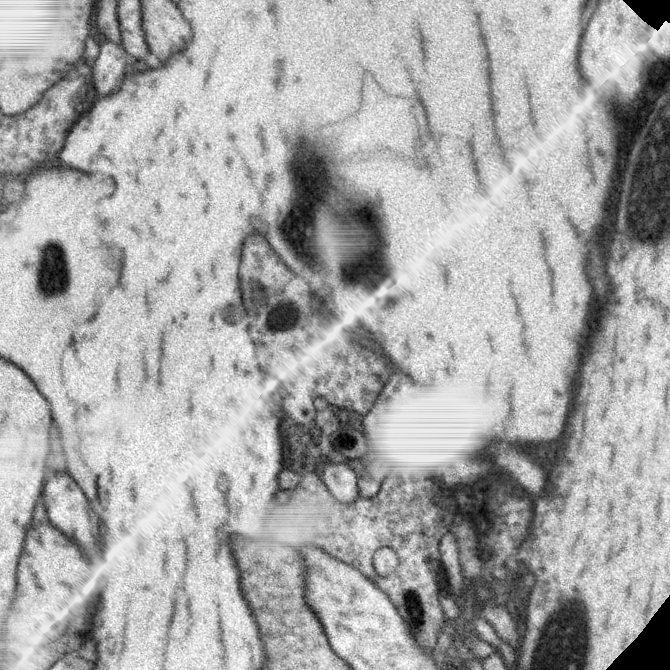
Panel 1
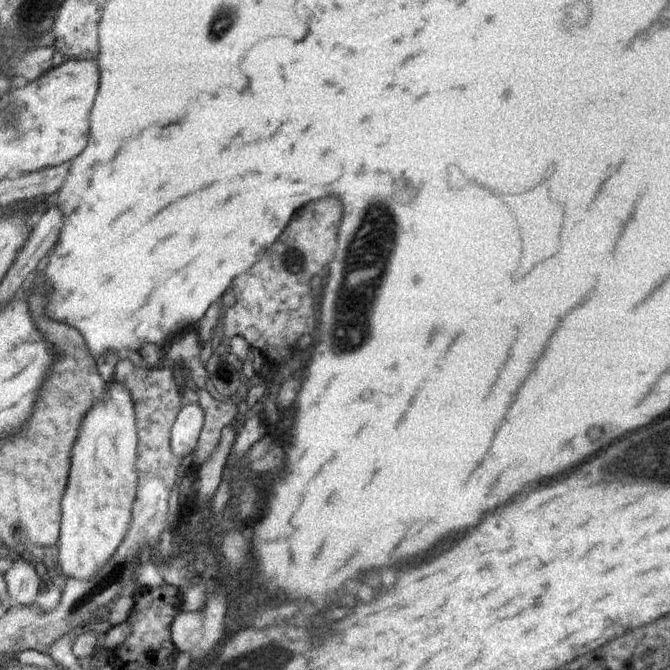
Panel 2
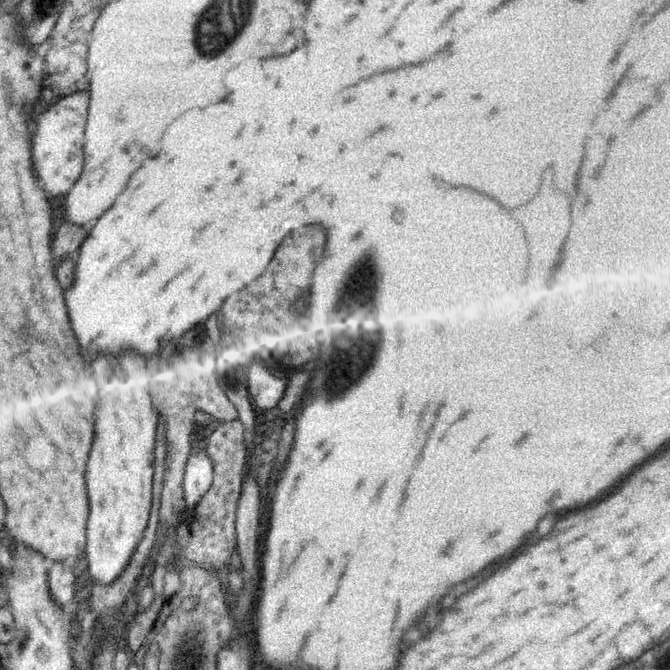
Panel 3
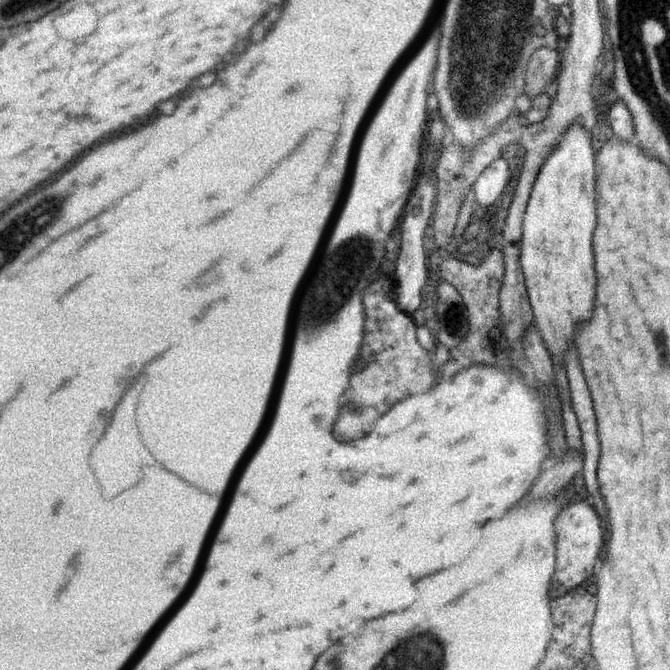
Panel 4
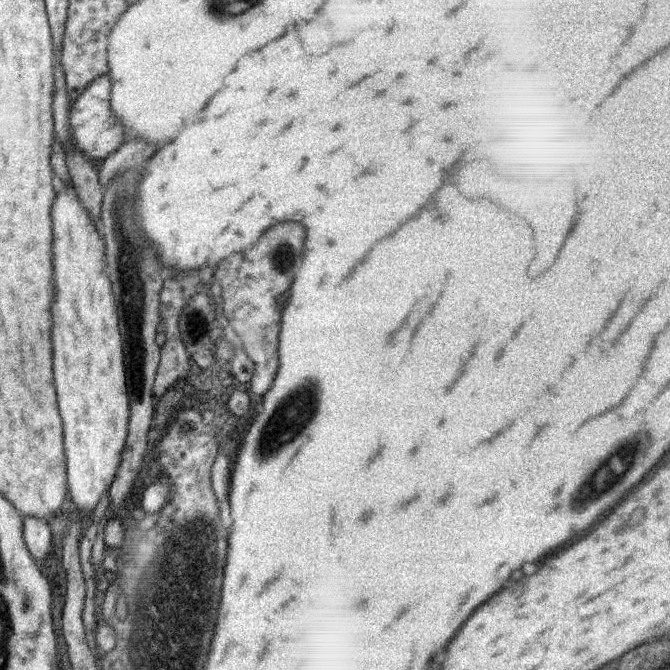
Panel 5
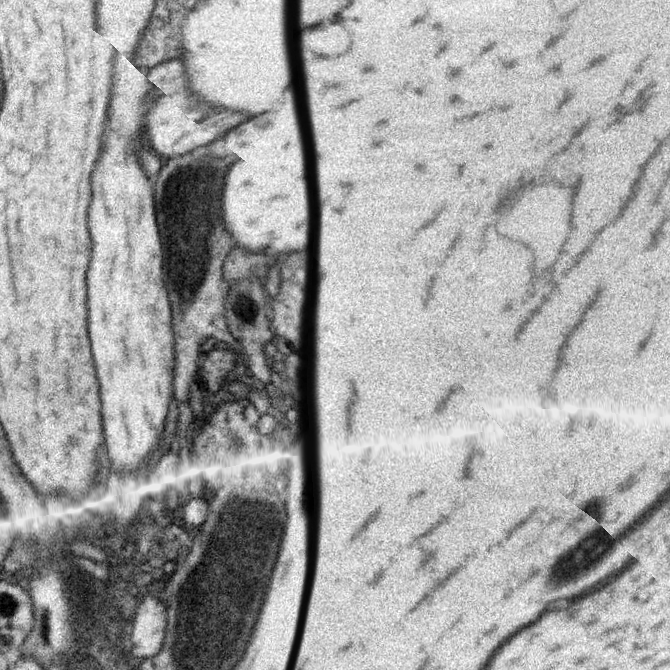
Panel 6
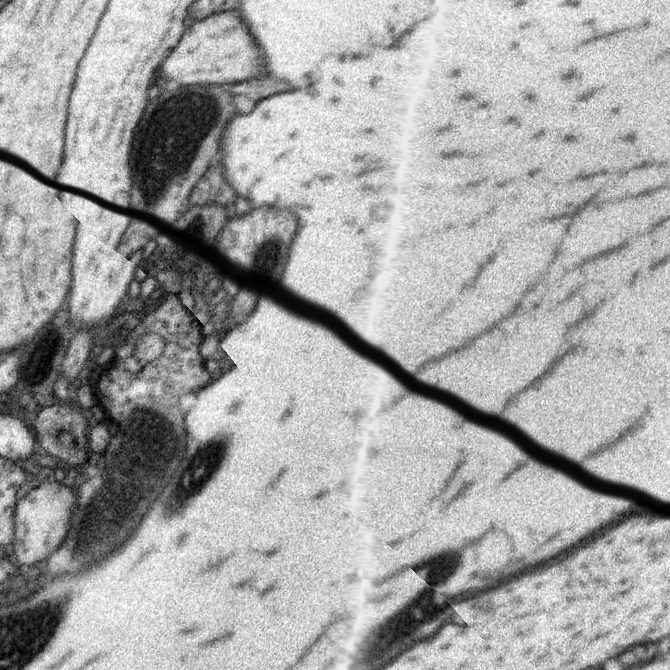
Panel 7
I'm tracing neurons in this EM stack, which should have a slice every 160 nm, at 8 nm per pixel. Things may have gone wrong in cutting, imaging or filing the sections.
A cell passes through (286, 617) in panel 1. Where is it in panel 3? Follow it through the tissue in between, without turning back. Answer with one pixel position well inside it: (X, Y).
(36, 381)

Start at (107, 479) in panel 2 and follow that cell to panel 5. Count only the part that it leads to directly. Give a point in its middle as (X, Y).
(91, 377)

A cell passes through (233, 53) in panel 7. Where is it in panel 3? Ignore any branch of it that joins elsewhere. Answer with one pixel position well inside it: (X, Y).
(60, 137)

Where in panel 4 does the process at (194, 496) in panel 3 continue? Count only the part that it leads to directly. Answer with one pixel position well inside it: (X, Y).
(488, 185)

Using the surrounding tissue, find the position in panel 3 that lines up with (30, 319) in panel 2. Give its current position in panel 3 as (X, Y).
(36, 357)

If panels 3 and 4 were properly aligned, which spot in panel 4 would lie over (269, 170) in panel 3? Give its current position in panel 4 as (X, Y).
(370, 498)

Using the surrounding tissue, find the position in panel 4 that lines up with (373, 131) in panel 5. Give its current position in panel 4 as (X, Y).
(270, 529)

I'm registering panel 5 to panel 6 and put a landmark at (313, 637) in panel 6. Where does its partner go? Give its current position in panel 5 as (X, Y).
(291, 620)

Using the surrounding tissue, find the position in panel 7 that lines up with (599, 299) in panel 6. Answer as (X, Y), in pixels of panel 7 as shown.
(577, 365)

